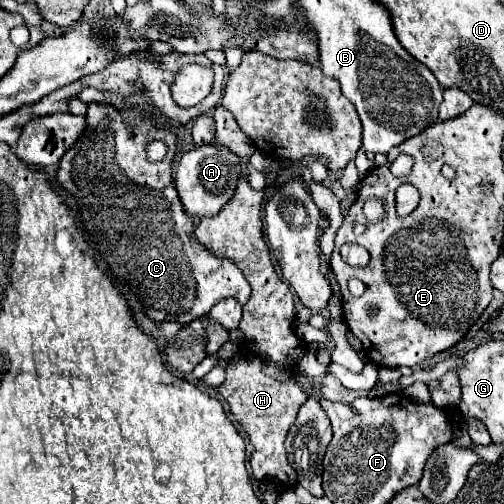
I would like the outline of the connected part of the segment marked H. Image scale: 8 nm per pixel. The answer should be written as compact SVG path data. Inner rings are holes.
M242 172L232 200L228 200L214 218L202 220L196 226L194 236L206 250L216 254L218 258L232 260L244 272L244 278L252 286L252 294L248 298L248 304L244 304L242 308L242 320L238 326L244 334L242 350L226 366L226 380L216 390L228 402L230 412L240 422L250 438L250 444L254 446L250 458L254 478L274 480L280 486L292 488L296 484L296 470L286 460L284 438L288 434L288 428L294 424L300 406L318 392L318 384L298 372L298 362L306 354L306 344L294 330L294 296L288 284L284 284L276 274L268 246L262 238L262 198L264 192L256 192ZM270 362L280 372L288 372L290 378L286 382L280 382L266 376L262 370Z

